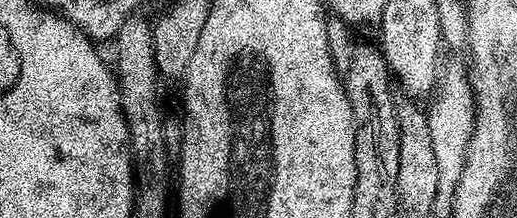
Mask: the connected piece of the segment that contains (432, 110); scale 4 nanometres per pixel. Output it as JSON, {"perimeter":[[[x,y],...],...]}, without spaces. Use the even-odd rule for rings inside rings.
{"perimeter":[[[459,68],[451,69],[448,74],[446,71],[429,103],[431,104],[427,106],[427,121],[432,137],[433,154],[436,155],[438,190],[442,197],[447,198],[454,193],[463,173],[465,154],[475,125],[474,92],[466,71]]]}

